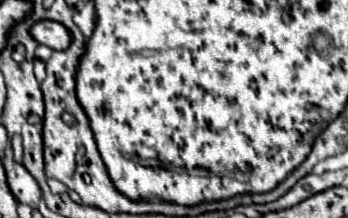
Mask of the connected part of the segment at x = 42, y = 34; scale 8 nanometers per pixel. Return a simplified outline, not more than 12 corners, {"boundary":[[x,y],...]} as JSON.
{"boundary":[[52,20],[36,22],[30,36],[52,50],[70,46],[70,32]]}

